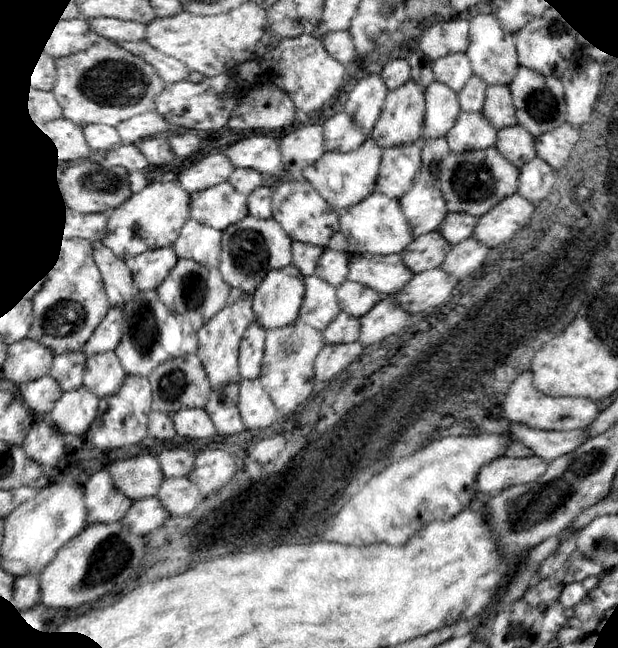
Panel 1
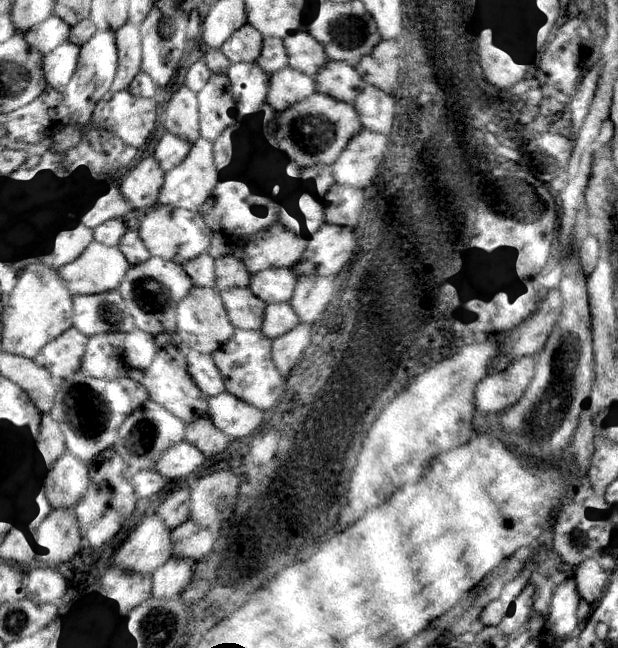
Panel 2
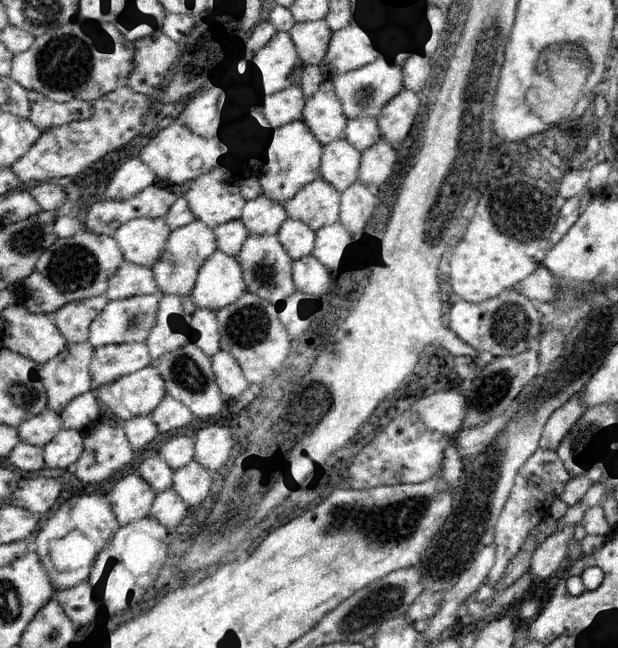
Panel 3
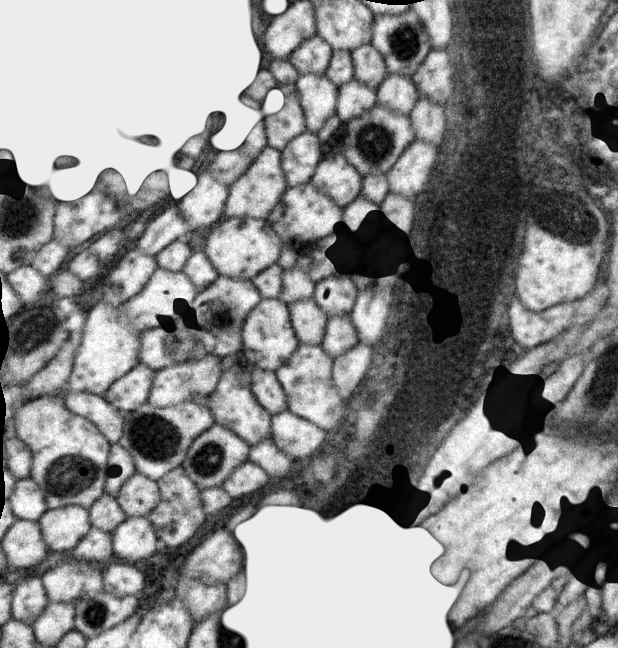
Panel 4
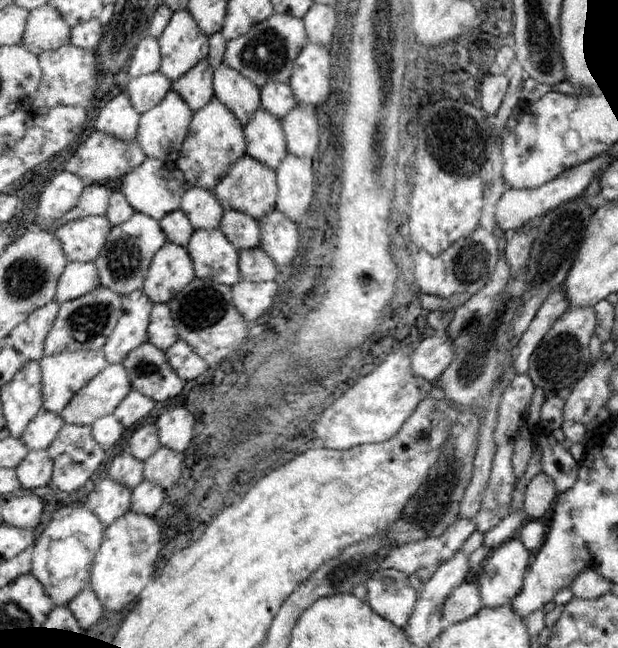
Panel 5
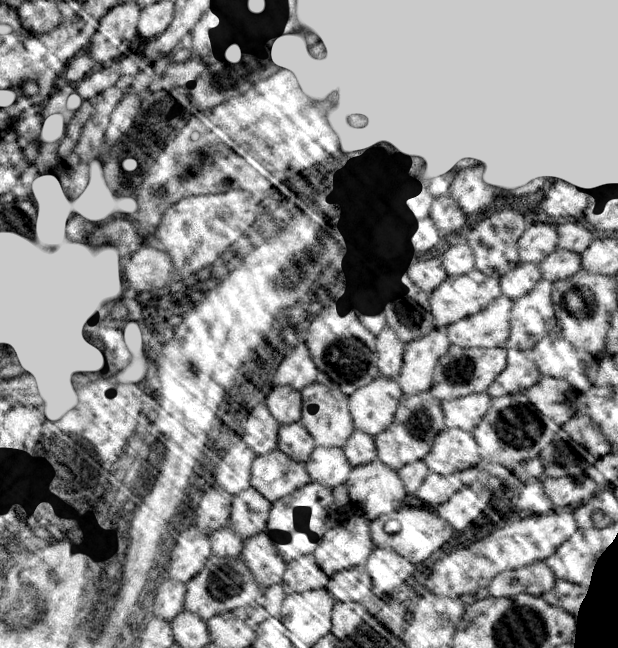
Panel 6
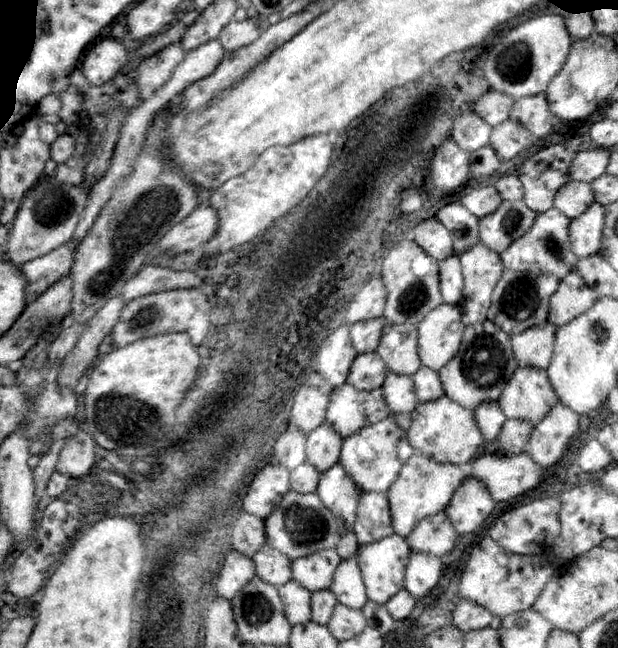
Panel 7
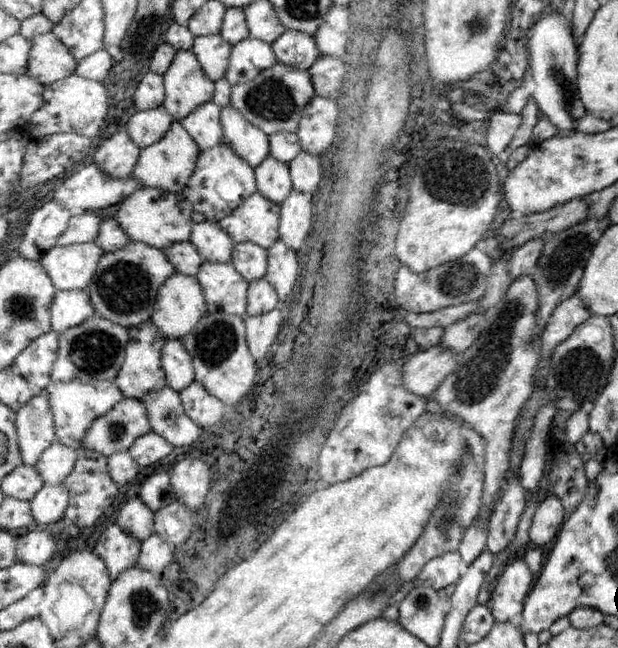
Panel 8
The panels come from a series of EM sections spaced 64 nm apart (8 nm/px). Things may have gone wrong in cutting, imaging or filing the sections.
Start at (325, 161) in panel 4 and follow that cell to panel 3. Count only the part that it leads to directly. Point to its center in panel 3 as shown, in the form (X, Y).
(322, 113)

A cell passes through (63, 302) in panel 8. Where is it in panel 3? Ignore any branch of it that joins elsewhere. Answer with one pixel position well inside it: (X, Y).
(133, 280)

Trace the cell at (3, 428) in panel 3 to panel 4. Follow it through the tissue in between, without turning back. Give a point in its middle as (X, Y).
(65, 530)

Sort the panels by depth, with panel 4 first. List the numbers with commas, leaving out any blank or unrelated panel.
4, 2, 1, 7, 8, 5, 6, 3

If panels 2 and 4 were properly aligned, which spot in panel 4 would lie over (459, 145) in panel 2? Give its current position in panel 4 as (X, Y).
(508, 152)

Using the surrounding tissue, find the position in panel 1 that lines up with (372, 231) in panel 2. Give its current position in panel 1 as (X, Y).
(469, 291)

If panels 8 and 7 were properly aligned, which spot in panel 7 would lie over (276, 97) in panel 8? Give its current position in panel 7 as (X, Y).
(297, 529)

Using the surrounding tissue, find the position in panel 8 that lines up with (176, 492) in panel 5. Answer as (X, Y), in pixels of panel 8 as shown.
(187, 547)

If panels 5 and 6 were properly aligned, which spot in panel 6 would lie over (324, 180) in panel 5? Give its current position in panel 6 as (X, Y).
(208, 463)

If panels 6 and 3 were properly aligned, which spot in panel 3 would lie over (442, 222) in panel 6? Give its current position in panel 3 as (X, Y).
(157, 468)

